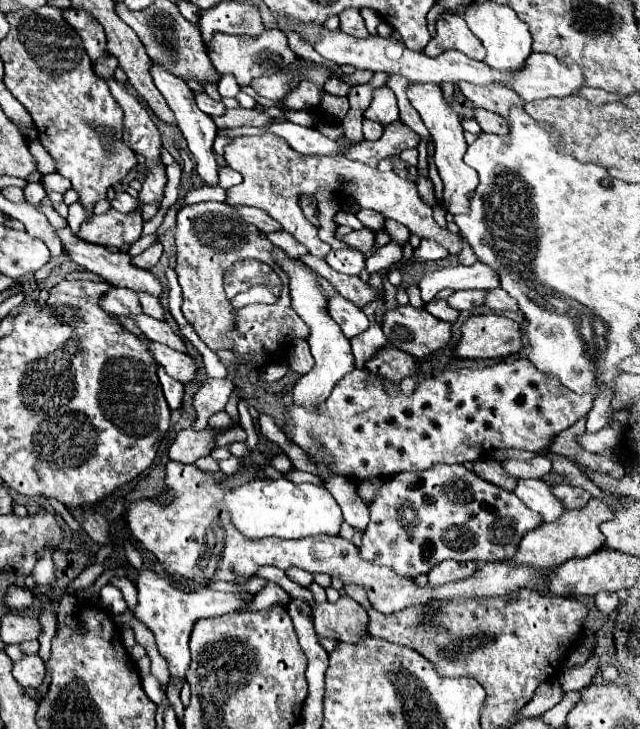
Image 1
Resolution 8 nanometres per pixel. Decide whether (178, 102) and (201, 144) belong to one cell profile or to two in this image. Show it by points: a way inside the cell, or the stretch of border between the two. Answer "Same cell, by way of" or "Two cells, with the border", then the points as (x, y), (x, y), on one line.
Same cell, by way of (191, 123)

